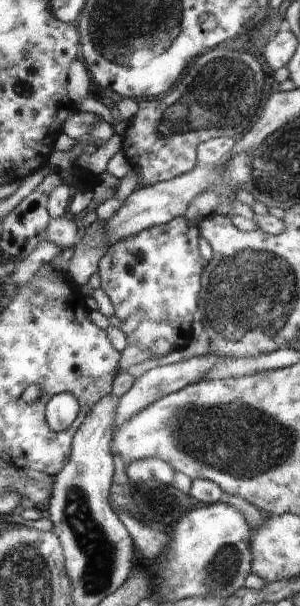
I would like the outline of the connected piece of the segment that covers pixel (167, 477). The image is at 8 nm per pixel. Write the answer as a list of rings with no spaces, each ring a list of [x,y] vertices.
[[[146,458],[133,461],[126,467],[126,475],[131,483],[147,483],[149,480],[172,484],[175,471],[161,459]]]

